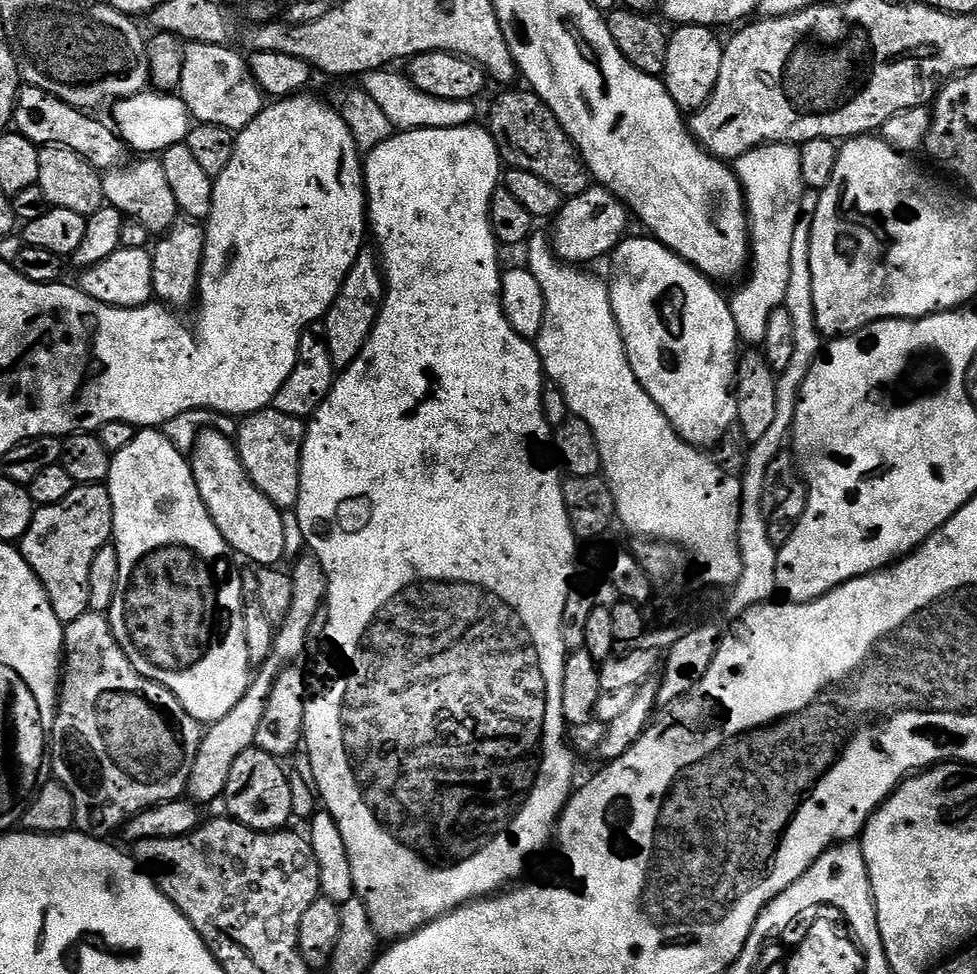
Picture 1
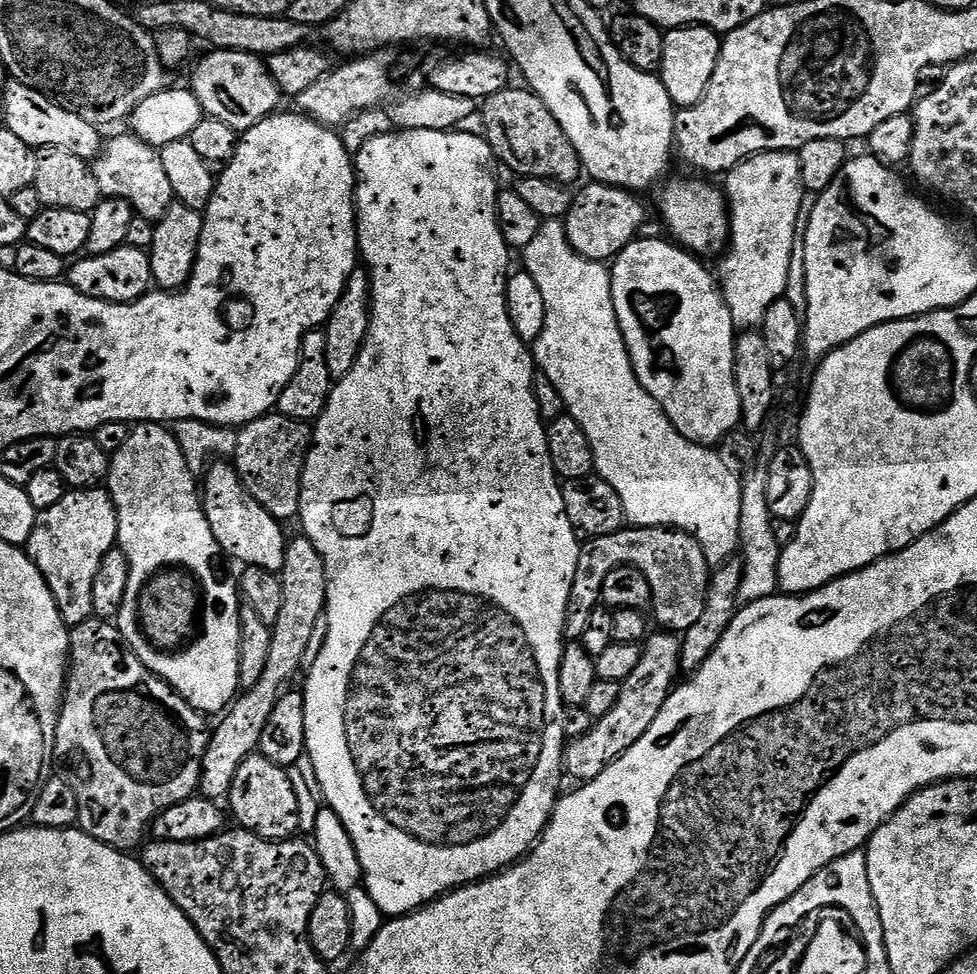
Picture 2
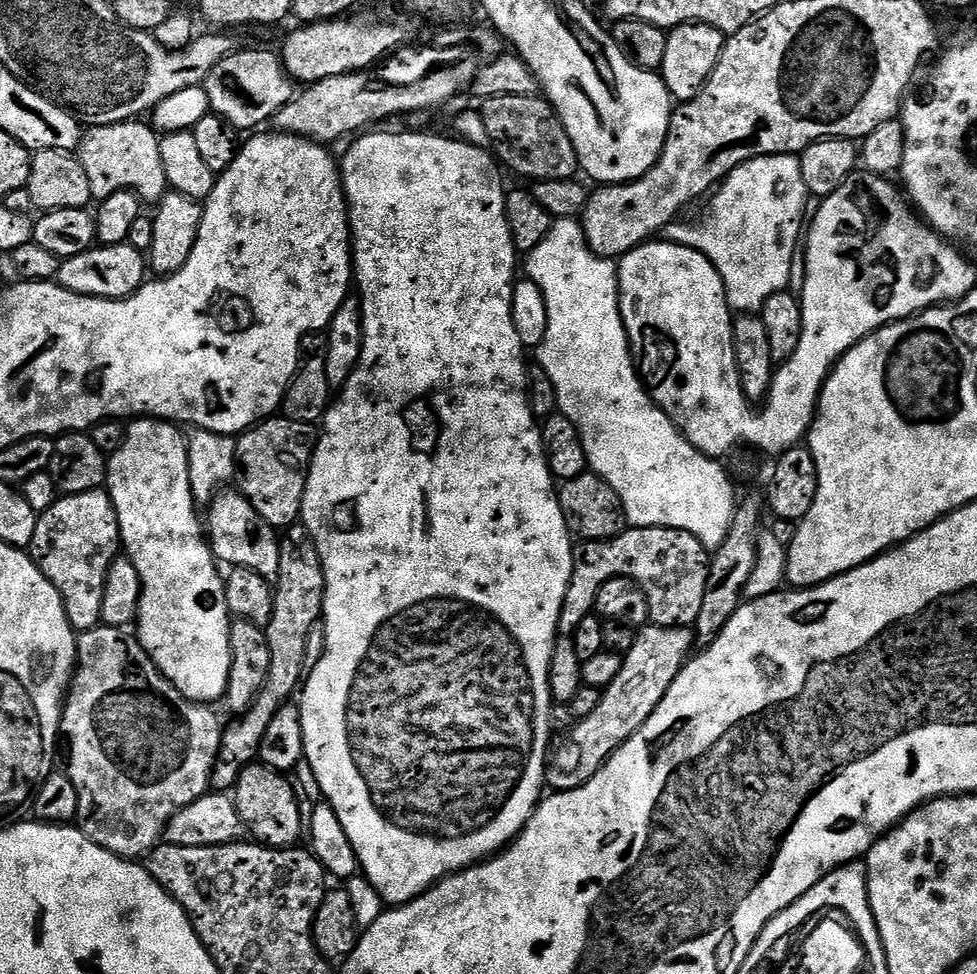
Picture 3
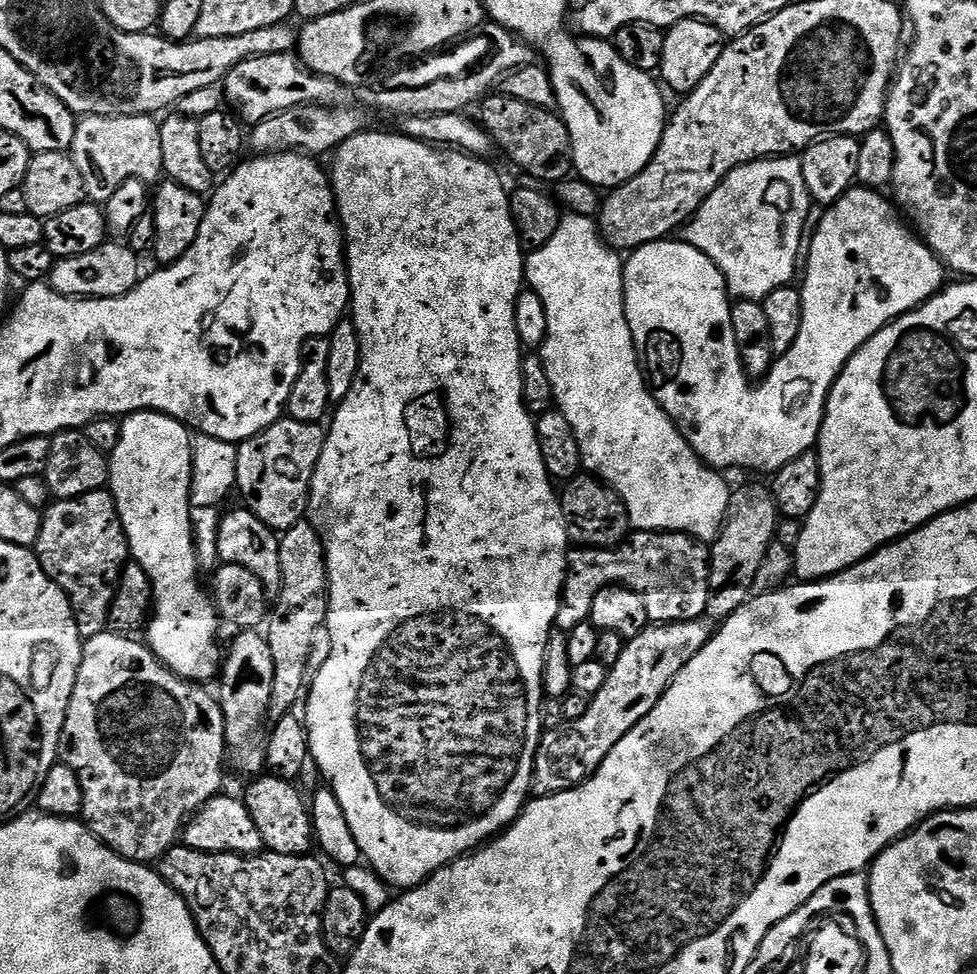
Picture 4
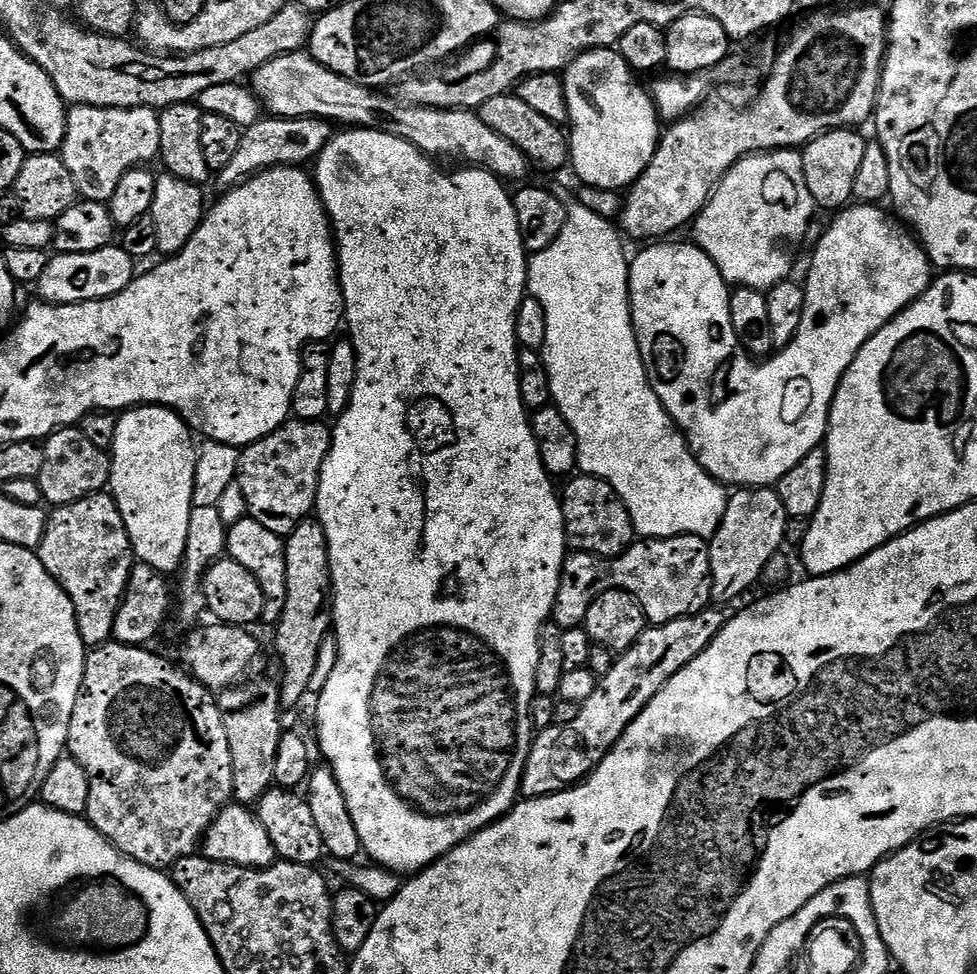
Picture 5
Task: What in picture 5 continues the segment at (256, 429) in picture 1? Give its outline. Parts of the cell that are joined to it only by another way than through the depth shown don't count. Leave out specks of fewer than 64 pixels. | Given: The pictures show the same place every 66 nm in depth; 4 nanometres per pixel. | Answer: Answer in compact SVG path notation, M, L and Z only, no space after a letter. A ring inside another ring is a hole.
M290 418L278 430L274 430L266 438L249 444L240 453L237 464L235 484L242 486L242 494L246 494L248 516L262 522L266 530L286 538L303 520L313 515L316 506L316 495L320 485L322 466L328 457L332 445L332 428L319 420L297 420Z

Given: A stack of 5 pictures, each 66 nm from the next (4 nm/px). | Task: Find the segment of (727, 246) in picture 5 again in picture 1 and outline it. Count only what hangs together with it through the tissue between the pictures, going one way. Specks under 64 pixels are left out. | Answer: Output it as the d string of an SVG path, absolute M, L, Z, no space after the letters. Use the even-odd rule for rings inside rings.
M761 144L742 154L734 162L734 171L744 188L744 201L748 204L748 235L750 237L750 267L747 269L748 281L730 296L732 317L737 337L741 341L766 338L766 322L770 314L778 310L786 298L786 286L790 286L790 246L794 243L794 226L800 221L800 207L805 194L802 178L802 158L795 144Z

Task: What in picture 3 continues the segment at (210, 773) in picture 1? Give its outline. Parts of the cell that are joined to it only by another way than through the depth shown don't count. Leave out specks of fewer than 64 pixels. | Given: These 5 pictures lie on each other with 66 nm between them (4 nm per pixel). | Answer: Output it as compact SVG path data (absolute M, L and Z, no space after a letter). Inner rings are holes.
M293 526L283 533L278 550L278 574L274 581L274 614L270 618L267 626L268 641L270 642L270 674L262 686L262 690L257 694L256 700L248 707L248 711L243 713L232 725L223 729L220 737L220 749L216 765L212 767L211 787L217 792L225 794L231 793L235 789L238 778L242 770L246 770L248 765L253 763L260 755L262 746L262 734L266 734L266 729L270 727L270 721L274 714L282 710L284 704L289 703L297 695L302 681L303 662L306 657L307 639L315 623L322 620L324 614L324 591L326 590L326 578L324 577L324 567L322 558L318 554L318 546L313 542L311 534L303 526Z

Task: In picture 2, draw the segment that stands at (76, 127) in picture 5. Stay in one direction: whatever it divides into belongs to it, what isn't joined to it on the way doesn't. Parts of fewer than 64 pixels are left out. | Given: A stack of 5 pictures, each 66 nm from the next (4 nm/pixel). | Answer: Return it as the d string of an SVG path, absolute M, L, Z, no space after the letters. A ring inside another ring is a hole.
M135 134L116 136L101 147L100 155L92 164L94 178L98 178L98 190L104 198L122 198L130 202L135 215L150 221L158 221L170 210L174 197L170 190L170 177L162 166L159 151Z

